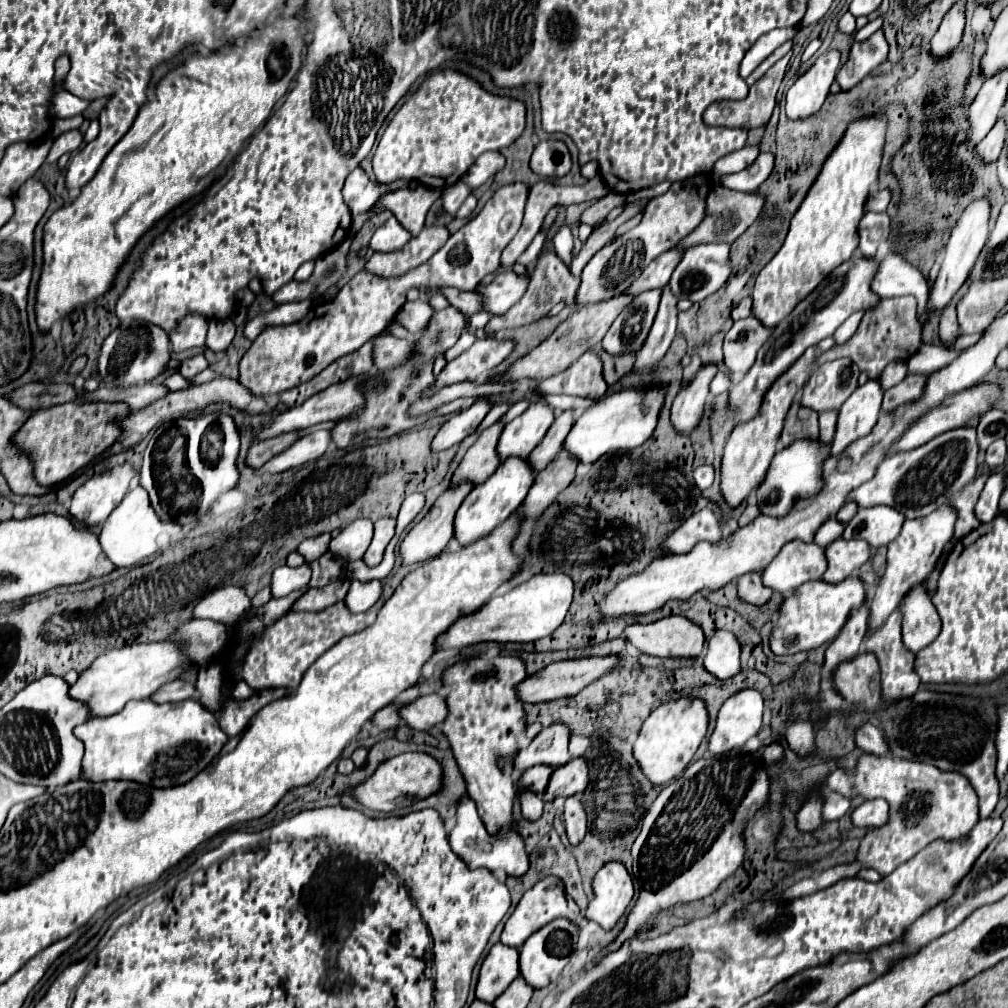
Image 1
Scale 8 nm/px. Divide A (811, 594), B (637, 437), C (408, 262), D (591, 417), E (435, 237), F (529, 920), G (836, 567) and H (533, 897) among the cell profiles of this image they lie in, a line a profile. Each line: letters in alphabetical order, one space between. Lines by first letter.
A
B D
C E
F H
G

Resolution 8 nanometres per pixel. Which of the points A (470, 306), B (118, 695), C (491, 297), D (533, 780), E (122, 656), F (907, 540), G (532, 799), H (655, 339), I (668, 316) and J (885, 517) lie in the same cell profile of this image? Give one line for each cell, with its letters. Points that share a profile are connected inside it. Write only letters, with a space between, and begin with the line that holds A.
A
B E
C
D
F
G
H I
J

